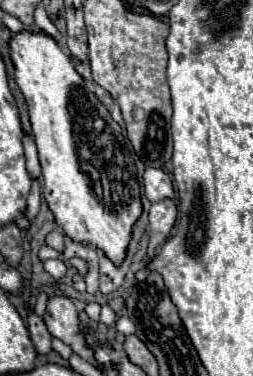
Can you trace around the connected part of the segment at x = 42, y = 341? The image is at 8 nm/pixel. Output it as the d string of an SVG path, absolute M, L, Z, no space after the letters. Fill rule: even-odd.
M28 313L28 331L30 331L30 339L32 339L36 351L46 355L52 349L52 343L50 343L52 335L48 333L44 321L36 313Z

